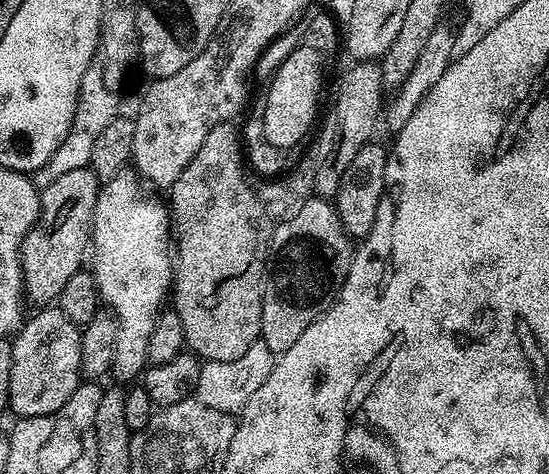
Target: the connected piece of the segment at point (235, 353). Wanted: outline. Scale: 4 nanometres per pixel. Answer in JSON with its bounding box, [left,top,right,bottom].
[169,122,273,363]

